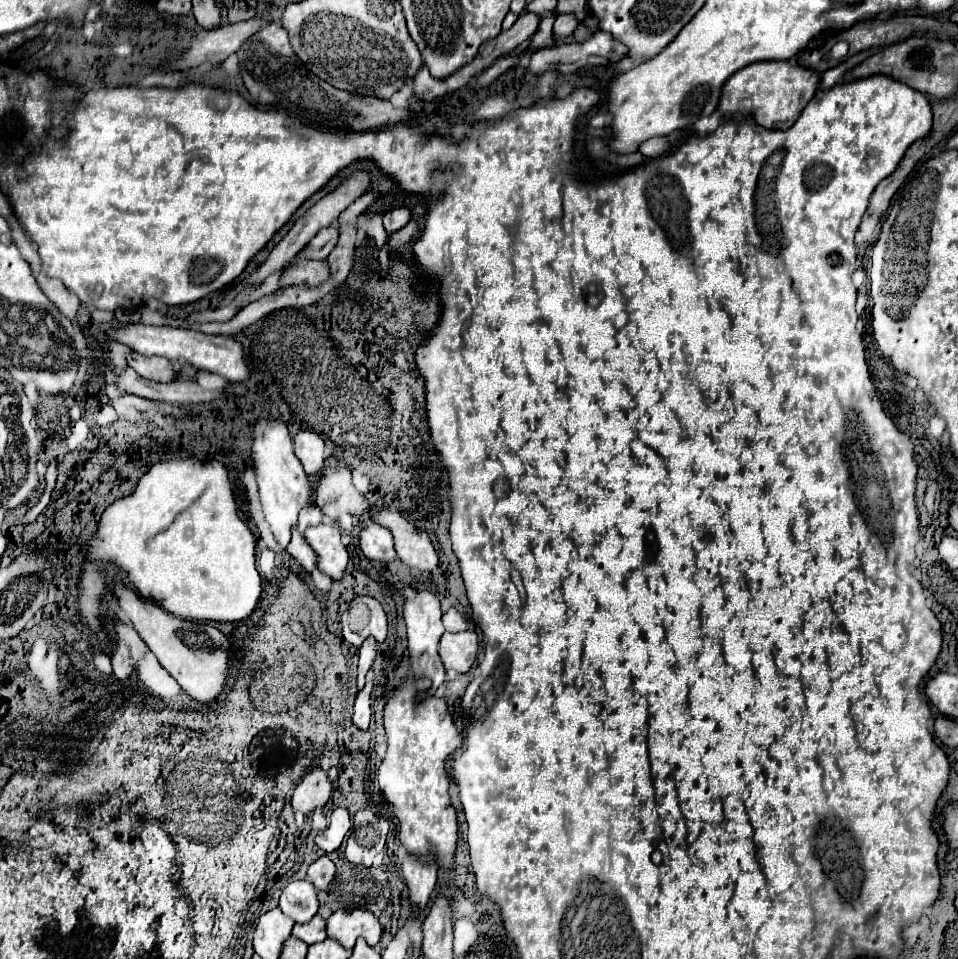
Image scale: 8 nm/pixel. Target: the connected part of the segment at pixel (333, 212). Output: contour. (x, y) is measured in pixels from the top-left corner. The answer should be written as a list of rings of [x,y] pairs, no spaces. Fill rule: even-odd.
[[[356,171],[354,173],[354,177],[350,177],[346,183],[342,183],[336,191],[332,191],[332,193],[328,193],[326,197],[322,197],[312,209],[308,209],[306,211],[306,215],[300,219],[300,221],[296,221],[294,223],[294,227],[288,231],[288,235],[274,247],[274,251],[270,253],[270,257],[268,257],[268,261],[258,269],[258,279],[260,281],[264,281],[270,273],[274,273],[274,271],[278,271],[278,269],[282,269],[282,265],[286,263],[286,261],[290,261],[322,227],[328,227],[332,221],[336,221],[338,219],[338,215],[350,205],[350,203],[354,203],[364,191],[366,191],[366,187],[370,185],[370,177],[368,177],[368,171]]]

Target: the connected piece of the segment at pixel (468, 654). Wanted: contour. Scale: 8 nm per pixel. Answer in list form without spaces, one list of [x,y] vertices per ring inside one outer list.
[[[474,631],[444,633],[440,639],[440,657],[446,671],[468,673],[476,659],[478,637]]]

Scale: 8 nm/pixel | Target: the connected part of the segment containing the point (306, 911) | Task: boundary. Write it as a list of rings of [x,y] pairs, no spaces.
[[[292,881],[280,895],[280,909],[296,923],[310,921],[318,911],[316,889],[310,881]]]

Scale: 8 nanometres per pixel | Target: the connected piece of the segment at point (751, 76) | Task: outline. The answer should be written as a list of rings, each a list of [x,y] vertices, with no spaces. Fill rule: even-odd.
[[[762,61],[744,67],[742,71],[734,73],[726,87],[722,89],[722,99],[718,109],[728,117],[734,113],[752,113],[756,123],[764,129],[778,129],[786,131],[794,121],[798,119],[800,111],[806,107],[806,103],[814,97],[816,89],[820,85],[820,73],[808,67],[802,67],[800,63],[792,61]]]

